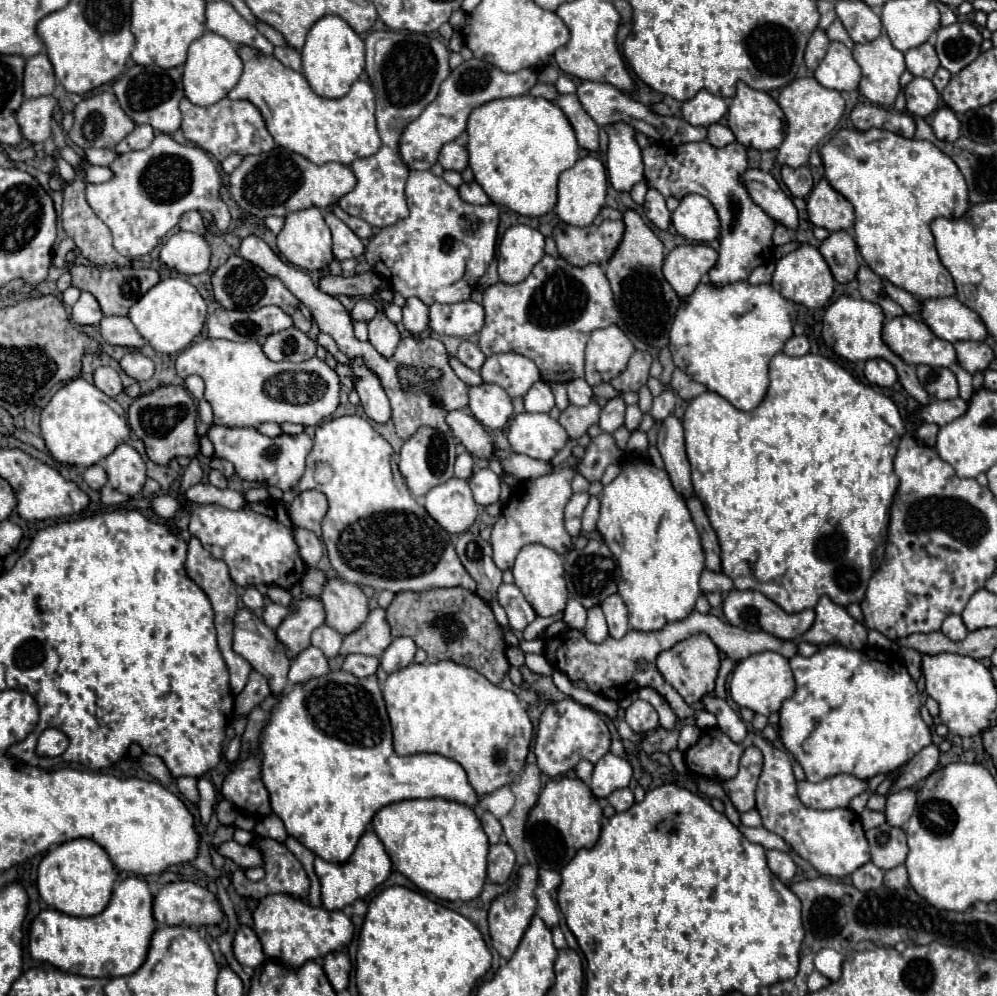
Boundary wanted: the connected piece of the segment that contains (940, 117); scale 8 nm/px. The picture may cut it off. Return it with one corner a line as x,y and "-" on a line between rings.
940,108
934,112
932,128
934,128
936,138
944,142
954,142
960,136
960,122
950,108

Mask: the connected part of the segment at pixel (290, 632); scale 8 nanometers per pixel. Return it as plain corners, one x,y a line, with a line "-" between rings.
306,598
292,602
292,614
278,626
276,634
286,644
288,656
294,658
310,646
310,634
324,624
322,600

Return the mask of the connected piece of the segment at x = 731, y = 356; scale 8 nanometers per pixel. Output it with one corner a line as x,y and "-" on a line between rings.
748,282
726,284
714,288
710,284
700,284
688,298
682,300
672,330
670,330
670,352
674,364
686,372
692,380
704,384
710,392
720,394
738,410
754,410
766,390
768,390
768,362
778,354
788,338
792,338
792,324
796,322
794,302
786,300
782,294
774,292
770,284
752,286

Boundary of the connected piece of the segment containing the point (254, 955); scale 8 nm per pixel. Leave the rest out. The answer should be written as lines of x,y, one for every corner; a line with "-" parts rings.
248,926
238,928
234,938
234,954
242,966
250,966
250,968
258,968
266,960
258,936

